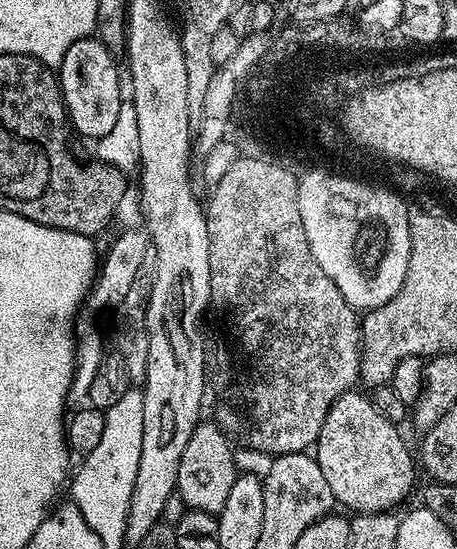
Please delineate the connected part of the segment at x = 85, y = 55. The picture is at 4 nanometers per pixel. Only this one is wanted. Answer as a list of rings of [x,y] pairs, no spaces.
[[[95,36],[75,41],[62,59],[58,76],[66,117],[71,128],[73,130],[76,128],[84,137],[102,138],[113,130],[114,123],[118,120],[119,105],[122,100],[120,93],[122,73],[121,70],[120,73],[116,70],[116,61],[117,58],[104,46],[104,42]]]

